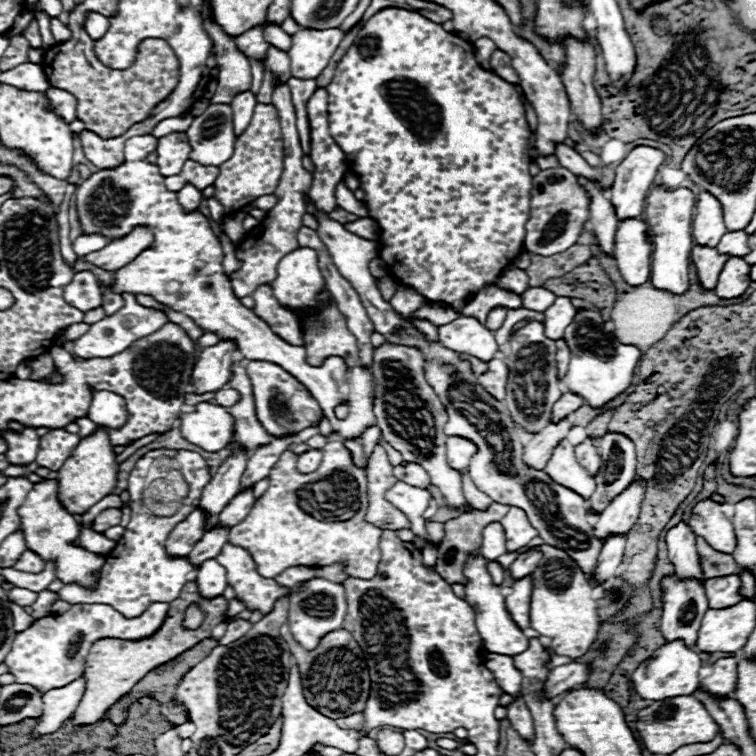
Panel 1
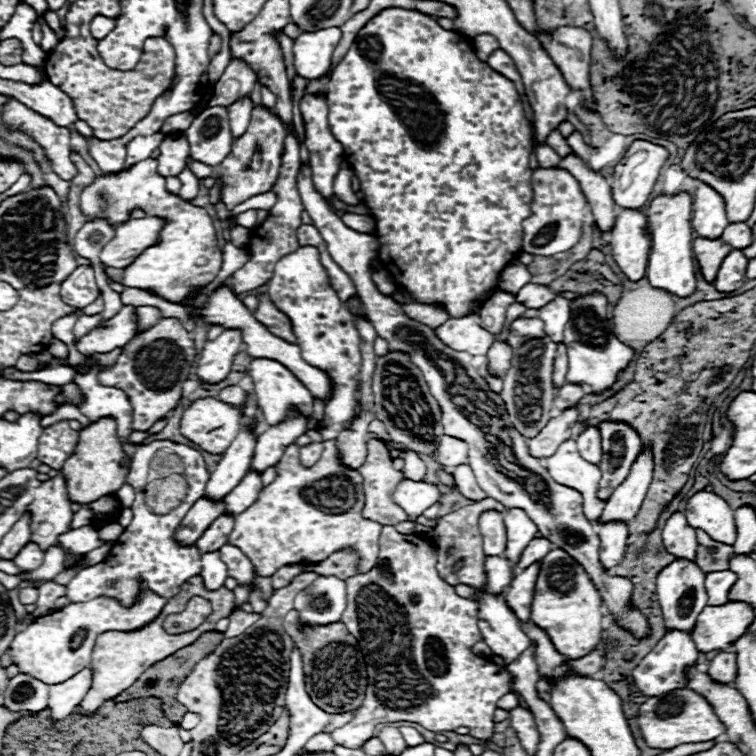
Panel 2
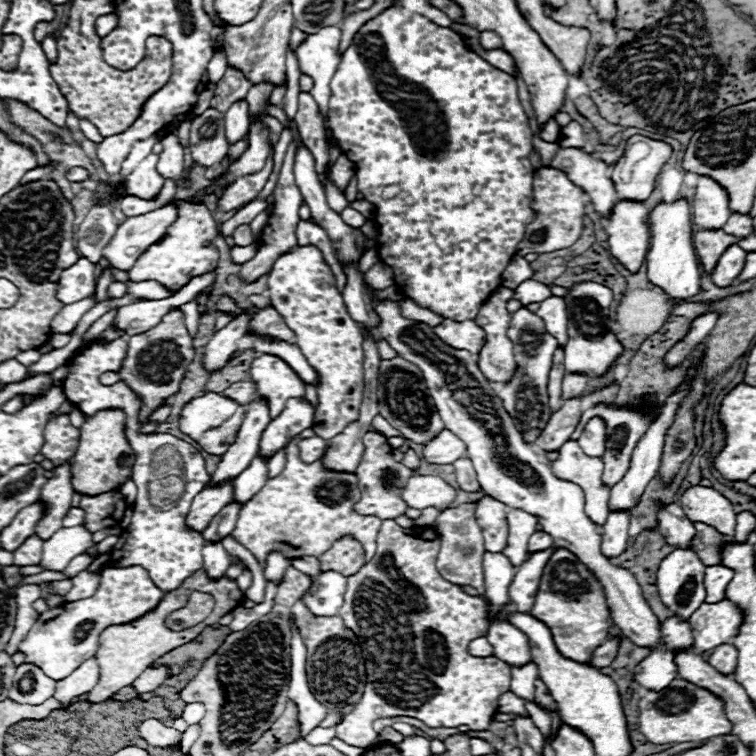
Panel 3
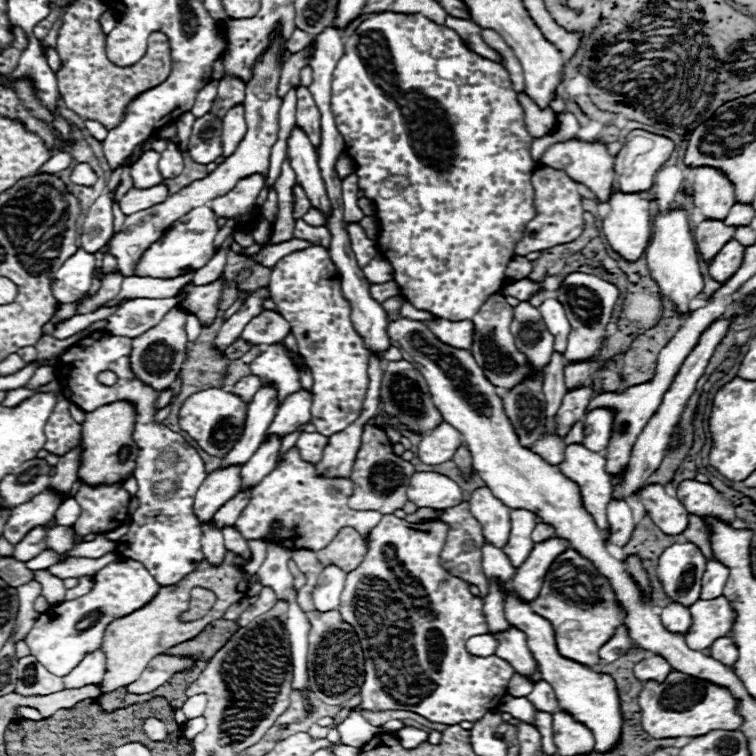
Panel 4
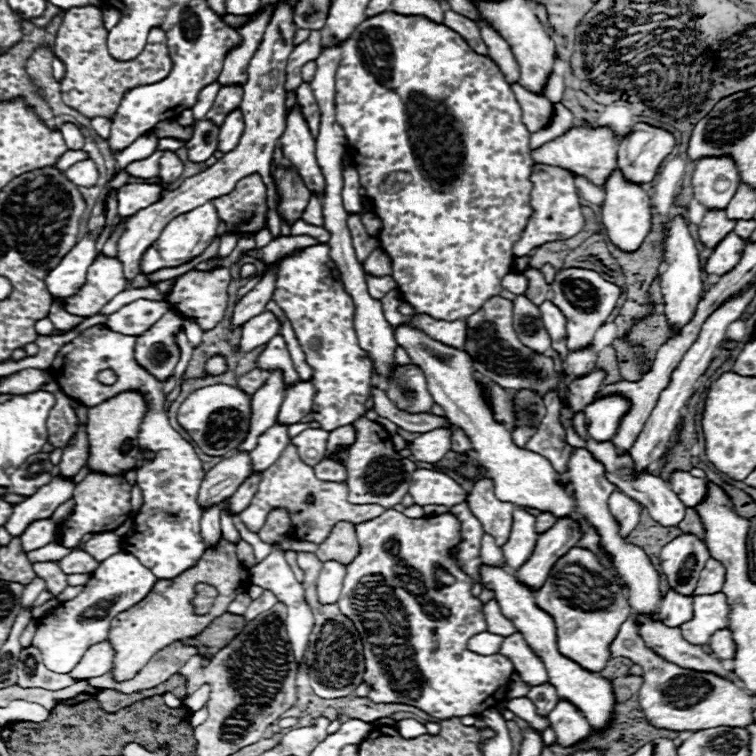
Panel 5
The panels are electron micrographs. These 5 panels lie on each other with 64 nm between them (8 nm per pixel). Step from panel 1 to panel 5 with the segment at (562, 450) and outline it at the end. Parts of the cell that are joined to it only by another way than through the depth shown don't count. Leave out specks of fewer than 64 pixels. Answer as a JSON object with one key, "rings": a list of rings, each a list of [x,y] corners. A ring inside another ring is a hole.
{"rings":[[[574,448],[572,450],[572,458],[568,462],[568,478],[576,490],[576,506],[578,512],[592,524],[592,528],[596,528],[598,536],[600,536],[600,548],[602,552],[610,558],[612,568],[618,572],[620,580],[626,584],[628,588],[628,600],[634,612],[640,612],[644,616],[654,616],[662,594],[660,594],[660,574],[654,568],[654,564],[650,562],[650,558],[646,556],[646,552],[640,546],[630,544],[626,538],[620,536],[620,526],[616,522],[616,518],[612,516],[610,508],[608,508],[608,498],[610,494],[616,490],[616,486],[612,482],[606,480],[604,476],[604,466],[594,460],[594,456],[584,450],[584,448]]]}

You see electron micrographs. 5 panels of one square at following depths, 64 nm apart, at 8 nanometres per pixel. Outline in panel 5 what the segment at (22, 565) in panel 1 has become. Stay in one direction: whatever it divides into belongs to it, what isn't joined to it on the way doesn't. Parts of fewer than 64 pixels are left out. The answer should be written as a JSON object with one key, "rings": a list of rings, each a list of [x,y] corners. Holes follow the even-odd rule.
{"rings":[[[44,518],[44,520],[34,520],[24,532],[22,532],[22,548],[26,552],[42,548],[46,544],[50,544],[54,540],[54,520],[52,518]]]}

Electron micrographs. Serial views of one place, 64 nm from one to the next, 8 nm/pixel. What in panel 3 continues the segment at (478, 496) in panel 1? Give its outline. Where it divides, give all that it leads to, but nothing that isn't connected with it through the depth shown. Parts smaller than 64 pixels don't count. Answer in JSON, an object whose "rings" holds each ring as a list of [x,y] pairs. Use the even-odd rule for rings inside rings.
{"rings":[[[460,458],[454,462],[454,470],[456,470],[456,478],[458,478],[458,486],[466,492],[476,492],[478,490],[478,480],[476,480],[476,472],[472,468],[470,458]]]}

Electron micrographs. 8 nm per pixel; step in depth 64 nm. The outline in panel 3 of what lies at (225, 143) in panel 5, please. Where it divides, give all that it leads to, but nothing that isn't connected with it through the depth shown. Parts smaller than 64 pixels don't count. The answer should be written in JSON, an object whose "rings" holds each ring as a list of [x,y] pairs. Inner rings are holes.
{"rings":[[[246,100],[232,104],[224,114],[224,128],[228,136],[228,144],[242,140],[248,134],[248,104]]]}

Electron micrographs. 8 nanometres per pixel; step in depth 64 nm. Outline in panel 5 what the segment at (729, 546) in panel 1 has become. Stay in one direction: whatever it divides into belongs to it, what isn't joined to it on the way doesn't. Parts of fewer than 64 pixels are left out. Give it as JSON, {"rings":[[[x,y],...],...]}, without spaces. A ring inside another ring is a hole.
{"rings":[[[684,470],[672,472],[670,484],[672,484],[672,490],[680,496],[680,500],[690,508],[694,508],[706,496],[706,482],[702,478],[692,476],[690,472],[684,472]]]}

